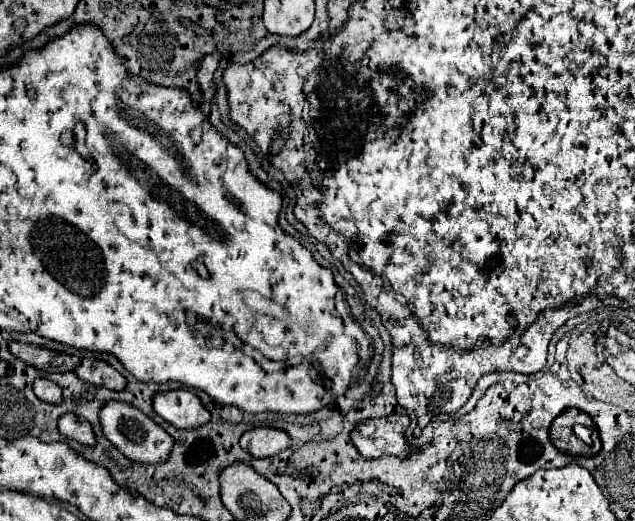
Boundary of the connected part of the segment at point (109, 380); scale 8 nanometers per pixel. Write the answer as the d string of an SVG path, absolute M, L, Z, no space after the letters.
M83 358L83 362L75 368L75 374L85 382L105 386L111 390L123 390L125 388L125 378L111 364L107 364L103 360Z

